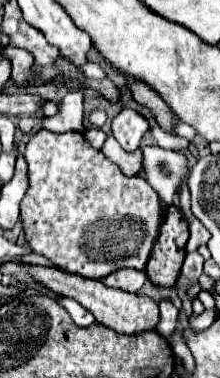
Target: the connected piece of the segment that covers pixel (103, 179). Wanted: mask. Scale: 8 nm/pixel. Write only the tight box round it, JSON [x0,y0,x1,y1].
[21,129,163,279]

